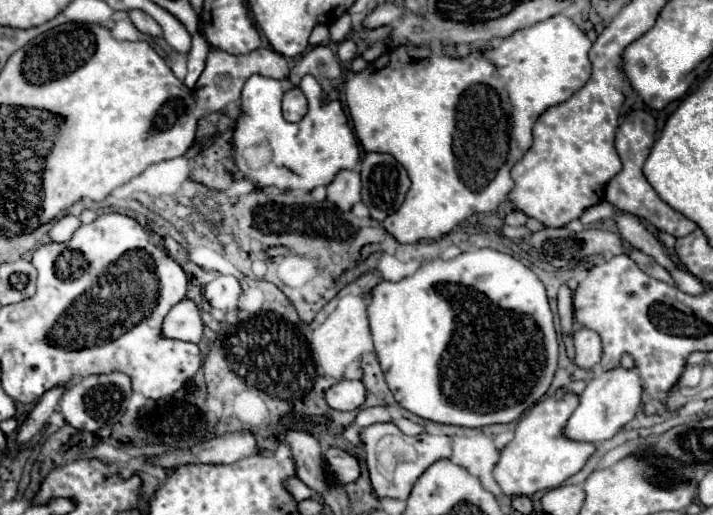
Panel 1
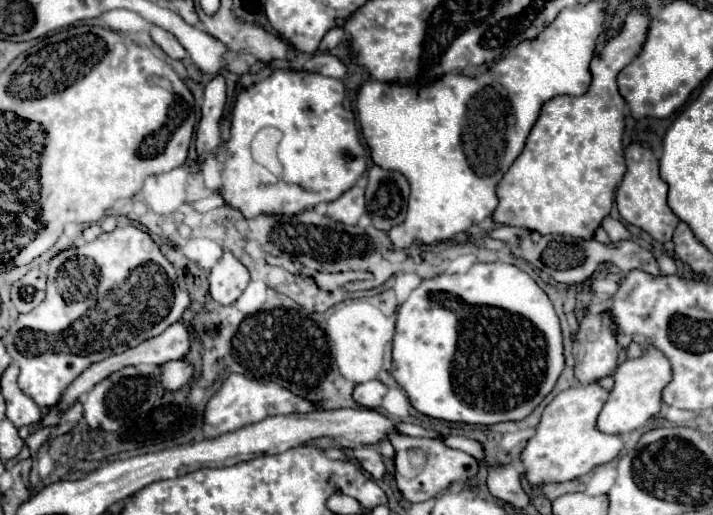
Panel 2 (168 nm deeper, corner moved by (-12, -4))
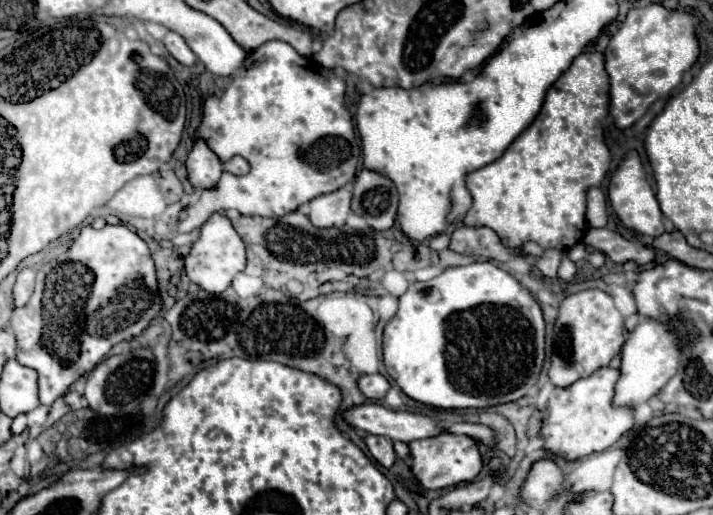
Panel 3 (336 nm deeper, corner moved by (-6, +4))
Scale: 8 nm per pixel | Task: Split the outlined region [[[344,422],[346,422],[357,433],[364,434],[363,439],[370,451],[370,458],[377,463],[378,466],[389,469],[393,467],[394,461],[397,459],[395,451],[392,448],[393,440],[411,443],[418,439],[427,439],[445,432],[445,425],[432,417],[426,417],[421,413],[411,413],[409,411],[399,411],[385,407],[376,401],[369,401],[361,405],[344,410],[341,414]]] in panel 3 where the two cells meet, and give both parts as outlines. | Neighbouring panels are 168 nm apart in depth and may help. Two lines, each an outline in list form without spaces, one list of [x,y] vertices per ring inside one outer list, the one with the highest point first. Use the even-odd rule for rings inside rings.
[[[369,401],[361,405],[344,410],[341,414],[344,422],[360,434],[371,434],[386,437],[390,440],[411,443],[418,439],[427,439],[445,432],[445,425],[432,417],[426,417],[421,413],[411,413],[409,411],[399,411],[385,407],[376,401]]]
[[[364,434],[364,443],[370,451],[370,458],[377,463],[378,466],[389,469],[393,467],[394,461],[397,459],[395,451],[392,448],[393,440],[377,435]]]

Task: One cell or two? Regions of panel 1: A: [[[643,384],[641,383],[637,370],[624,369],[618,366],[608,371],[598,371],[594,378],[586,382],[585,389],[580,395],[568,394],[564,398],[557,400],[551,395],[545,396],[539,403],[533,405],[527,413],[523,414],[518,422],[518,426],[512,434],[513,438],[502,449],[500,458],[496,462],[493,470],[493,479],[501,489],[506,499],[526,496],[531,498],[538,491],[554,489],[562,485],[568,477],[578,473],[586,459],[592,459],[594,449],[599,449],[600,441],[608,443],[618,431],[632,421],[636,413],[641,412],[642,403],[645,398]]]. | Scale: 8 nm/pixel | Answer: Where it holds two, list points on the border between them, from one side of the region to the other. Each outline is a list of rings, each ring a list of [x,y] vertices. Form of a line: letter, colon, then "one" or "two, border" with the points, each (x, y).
A: two, border (577, 396), (578, 402), (563, 427), (563, 433), (571, 440), (587, 441), (598, 445)

